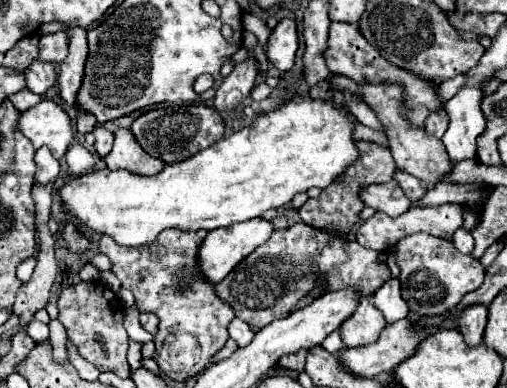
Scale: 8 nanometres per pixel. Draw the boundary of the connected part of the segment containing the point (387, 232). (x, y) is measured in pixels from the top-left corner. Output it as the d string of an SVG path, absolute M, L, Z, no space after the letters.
M452 203L438 205L438 207L426 207L426 209L410 207L406 213L398 215L398 217L388 217L384 213L376 213L372 219L368 219L368 221L364 221L360 225L360 229L356 233L356 241L360 245L368 247L368 249L374 249L374 251L392 249L402 237L412 235L412 233L428 233L428 235L452 241L452 235L454 235L456 229L462 227L462 221L464 221L464 209L462 209L462 205L452 205Z

